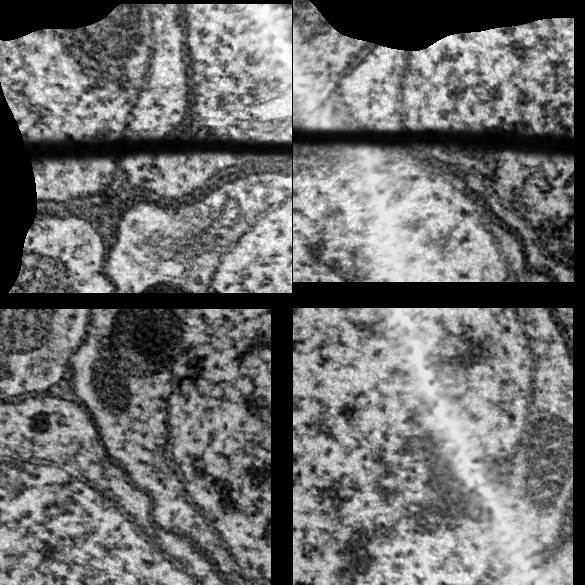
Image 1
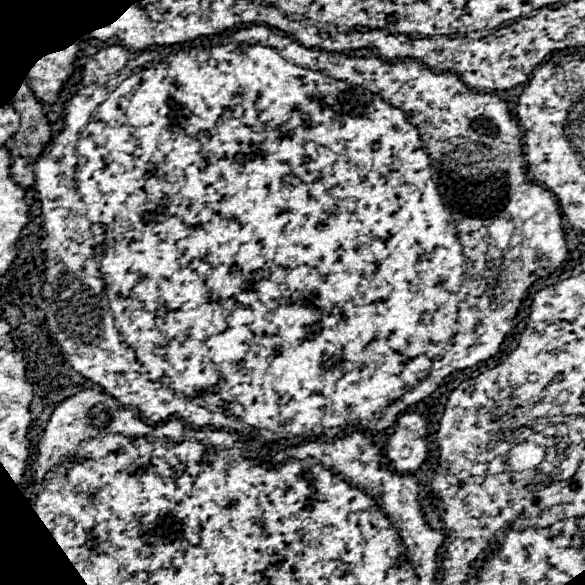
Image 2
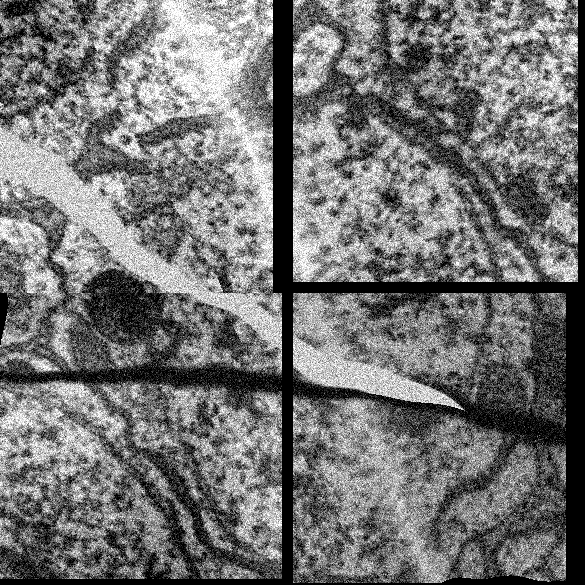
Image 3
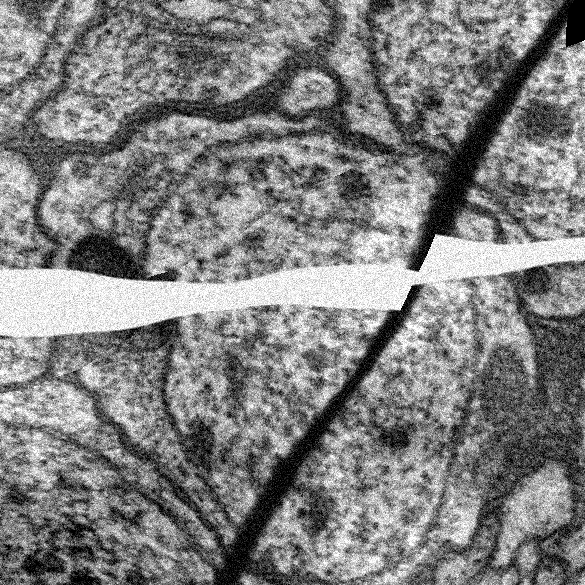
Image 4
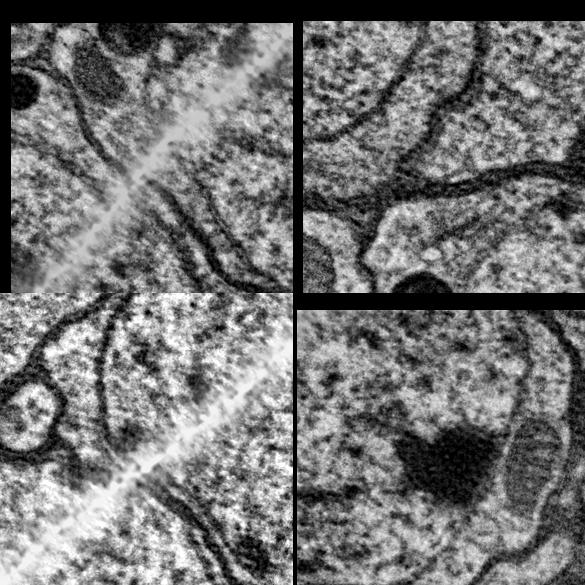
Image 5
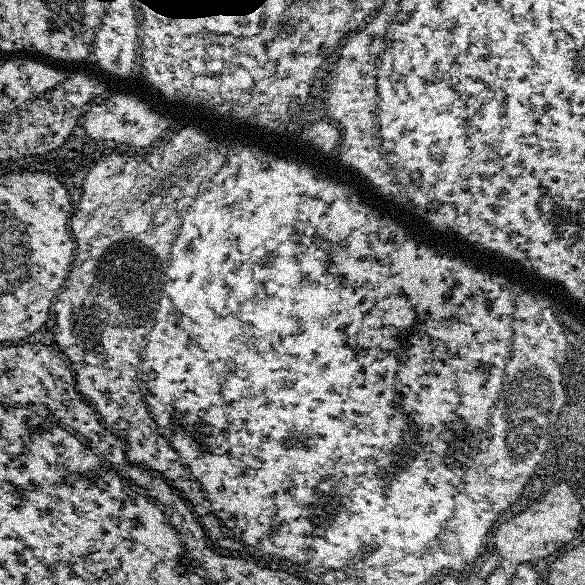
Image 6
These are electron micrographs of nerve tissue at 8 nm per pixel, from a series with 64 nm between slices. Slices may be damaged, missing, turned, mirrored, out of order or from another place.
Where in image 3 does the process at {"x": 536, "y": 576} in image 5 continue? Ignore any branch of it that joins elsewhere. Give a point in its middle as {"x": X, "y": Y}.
{"x": 471, "y": 515}

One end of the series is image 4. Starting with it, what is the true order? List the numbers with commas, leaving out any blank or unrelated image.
4, 2, 6, 1, 3, 5

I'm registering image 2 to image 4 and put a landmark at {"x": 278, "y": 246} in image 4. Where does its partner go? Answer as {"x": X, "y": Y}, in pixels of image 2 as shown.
{"x": 370, "y": 277}

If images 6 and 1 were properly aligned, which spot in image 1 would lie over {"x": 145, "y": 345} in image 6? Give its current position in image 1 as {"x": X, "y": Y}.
{"x": 168, "y": 392}

